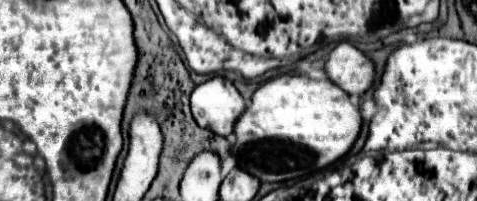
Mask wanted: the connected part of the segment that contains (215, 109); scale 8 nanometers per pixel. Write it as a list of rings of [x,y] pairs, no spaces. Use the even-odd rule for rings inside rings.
[[[222,76],[198,84],[190,94],[192,116],[200,128],[218,136],[232,134],[234,122],[244,110],[244,100],[236,86]]]

